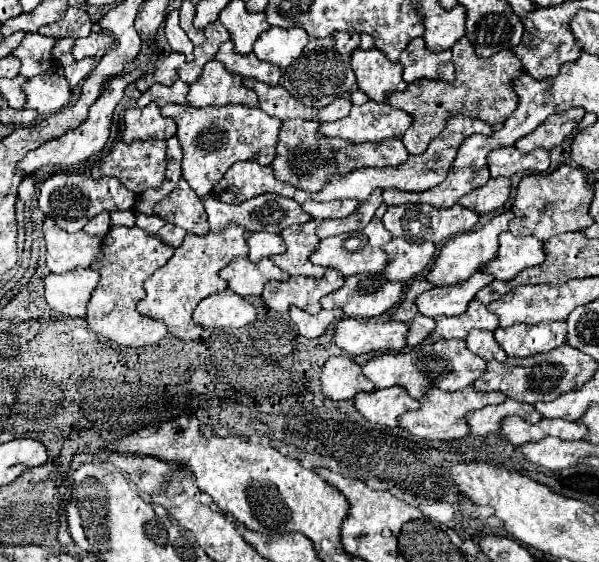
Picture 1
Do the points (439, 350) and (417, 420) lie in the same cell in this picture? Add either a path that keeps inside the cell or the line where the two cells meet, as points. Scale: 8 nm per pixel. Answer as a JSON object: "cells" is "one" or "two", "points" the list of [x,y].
{"cells":"two","points":[[419,400],[427,393],[427,390],[433,386],[436,386],[441,390],[451,392],[472,387]]}

